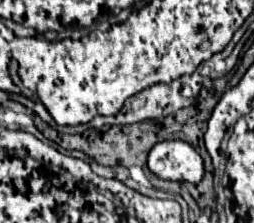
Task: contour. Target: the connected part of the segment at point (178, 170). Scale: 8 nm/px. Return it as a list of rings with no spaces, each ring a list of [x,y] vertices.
[[[161,141],[149,153],[149,169],[161,179],[199,183],[205,175],[201,155],[187,141]]]

